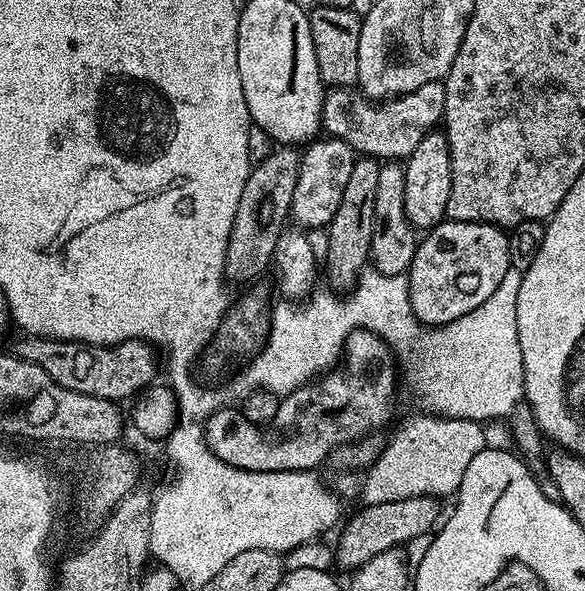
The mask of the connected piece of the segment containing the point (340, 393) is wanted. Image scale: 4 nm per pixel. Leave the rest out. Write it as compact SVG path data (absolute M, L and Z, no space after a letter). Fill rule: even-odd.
M356 329L343 345L341 366L282 396L277 417L273 417L271 423L260 429L243 416L242 410L215 411L205 424L205 438L218 459L242 470L315 471L334 456L336 449L370 436L382 423L390 421L395 411L395 379L397 383L397 367L387 342L372 331Z

